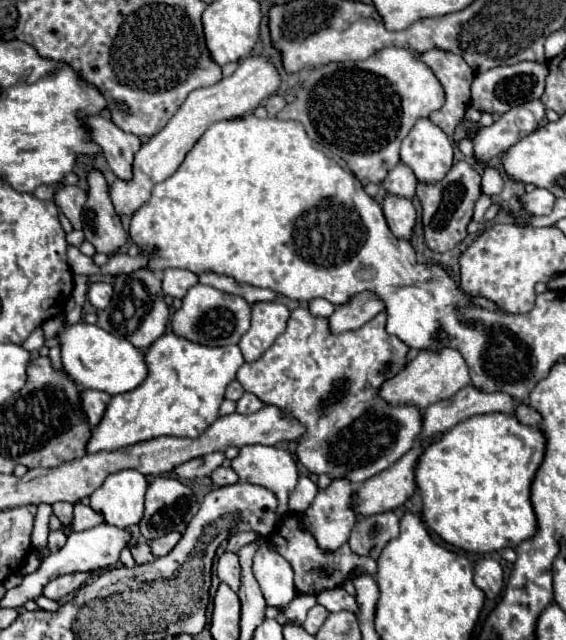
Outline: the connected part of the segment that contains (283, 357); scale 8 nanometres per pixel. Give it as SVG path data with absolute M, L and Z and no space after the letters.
M297 307L291 311L285 333L281 333L257 361L243 363L237 371L237 379L245 391L255 393L267 405L281 407L307 427L307 433L297 441L297 457L311 473L327 473L331 479L347 477L359 483L397 463L421 433L421 411L417 411L417 407L391 407L377 397L377 385L403 369L407 351L409 347L401 343L399 337L385 331L385 313L375 315L355 331L333 335L327 329L327 319L313 317L307 307Z

